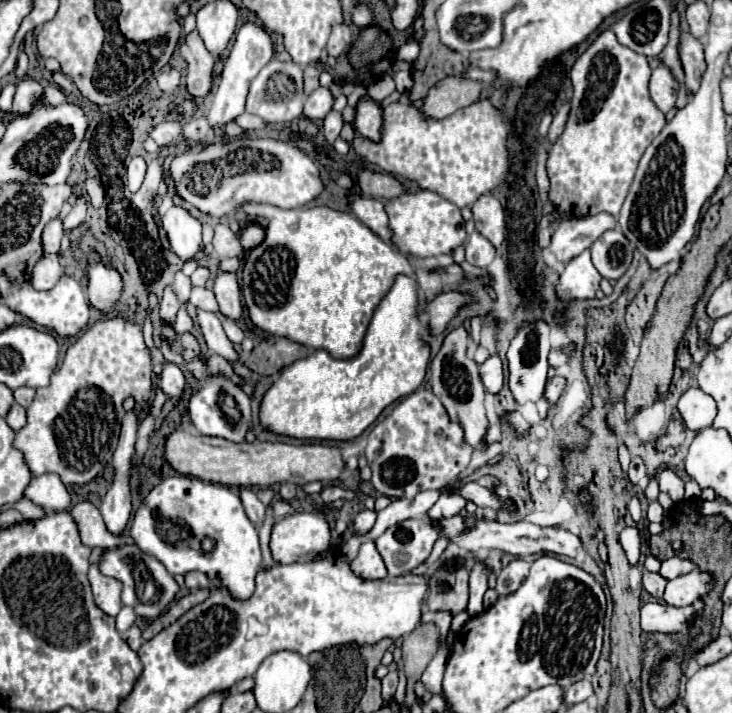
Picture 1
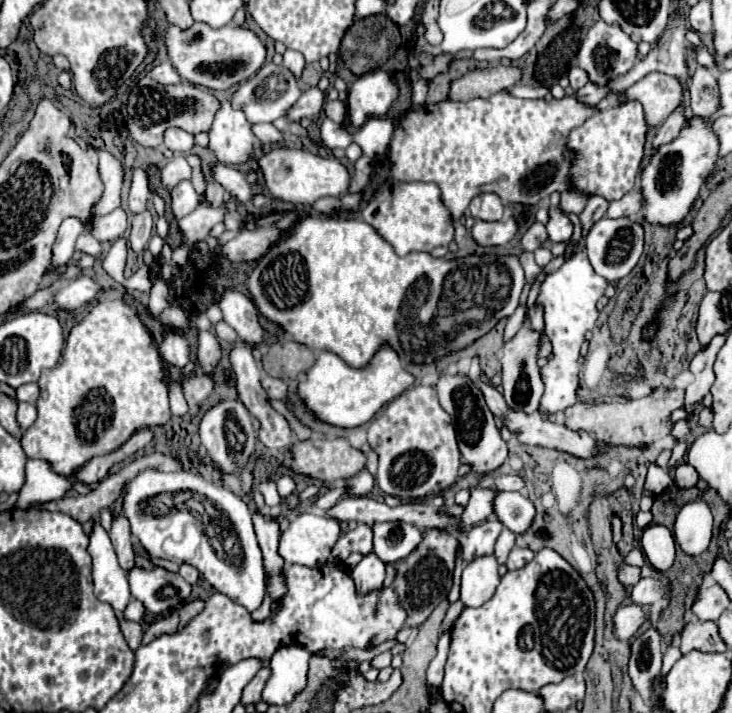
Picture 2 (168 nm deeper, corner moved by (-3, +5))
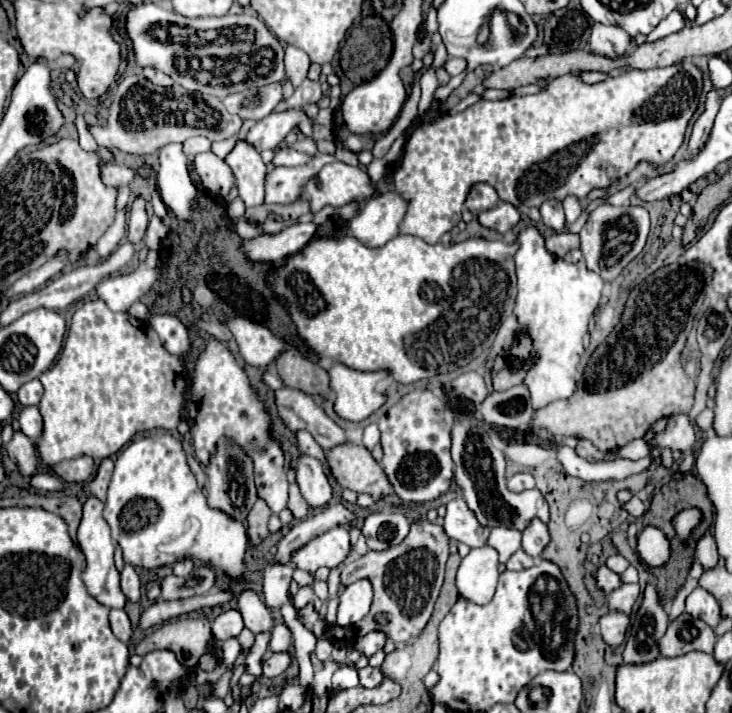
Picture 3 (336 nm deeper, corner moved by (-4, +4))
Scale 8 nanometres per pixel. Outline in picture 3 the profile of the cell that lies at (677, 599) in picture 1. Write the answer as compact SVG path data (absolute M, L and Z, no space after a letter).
M628 583L628 585L622 585L620 589L608 593L608 605L612 611L622 611L622 613L630 615L638 597L640 597L640 585Z

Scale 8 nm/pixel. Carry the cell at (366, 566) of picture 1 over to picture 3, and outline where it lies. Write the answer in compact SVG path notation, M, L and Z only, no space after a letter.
M368 579L354 581L346 587L346 591L340 595L340 607L338 607L338 623L340 625L356 625L372 605L372 583Z

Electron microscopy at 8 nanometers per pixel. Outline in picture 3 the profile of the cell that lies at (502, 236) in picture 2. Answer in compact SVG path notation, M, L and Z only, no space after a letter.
M500 203L500 205L496 205L490 211L478 213L478 221L480 221L480 225L484 225L488 229L494 229L498 233L506 233L506 231L510 231L512 227L518 225L520 213L516 211L514 205Z

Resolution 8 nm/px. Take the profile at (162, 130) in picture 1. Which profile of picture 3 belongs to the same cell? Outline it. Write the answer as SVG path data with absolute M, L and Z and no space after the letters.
M190 137L182 145L184 145L184 153L186 155L198 155L198 153L210 151L210 141L206 137Z

